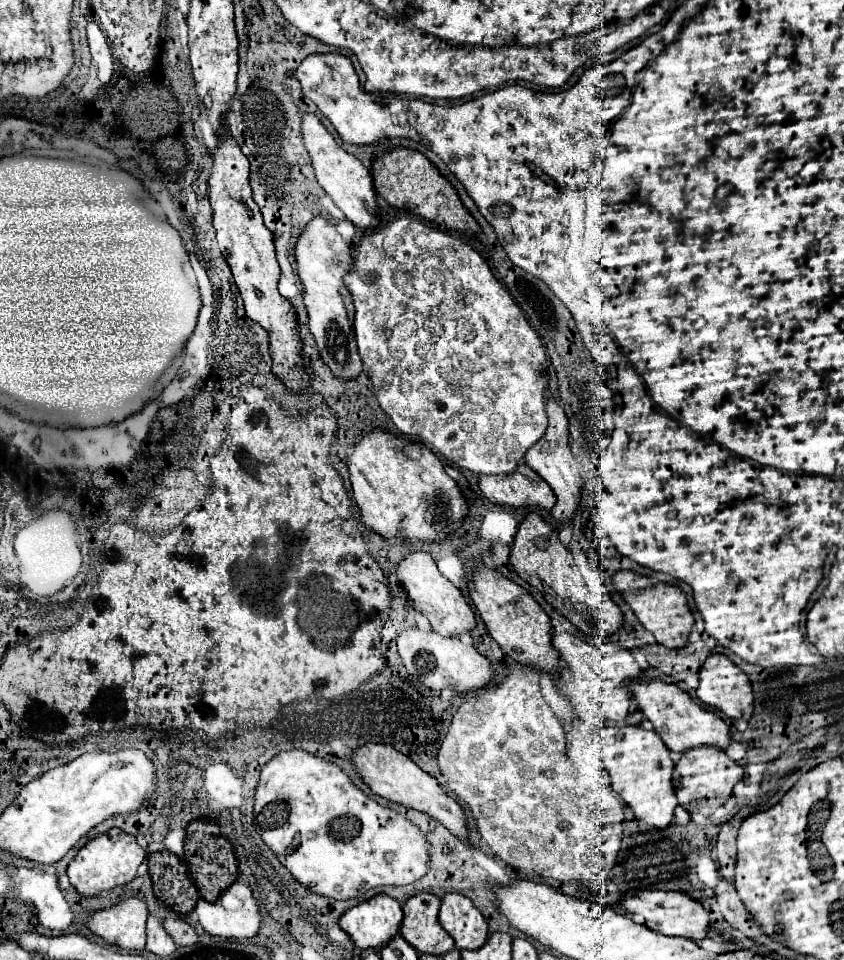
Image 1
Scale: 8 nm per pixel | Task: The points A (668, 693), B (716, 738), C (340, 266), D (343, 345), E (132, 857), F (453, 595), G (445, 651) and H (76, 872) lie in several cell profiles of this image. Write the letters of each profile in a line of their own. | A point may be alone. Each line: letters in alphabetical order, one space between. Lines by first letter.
A B
C D
E H
F
G

